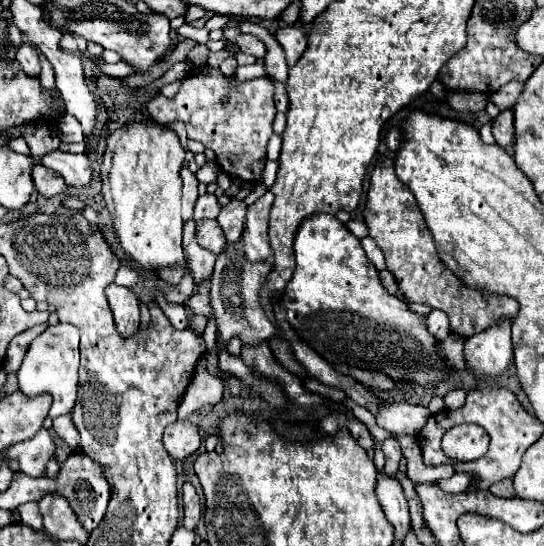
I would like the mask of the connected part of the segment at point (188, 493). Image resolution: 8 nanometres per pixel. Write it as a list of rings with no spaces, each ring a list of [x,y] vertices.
[[[191,482],[183,484],[183,526],[187,530],[195,530],[201,518],[201,502]]]

